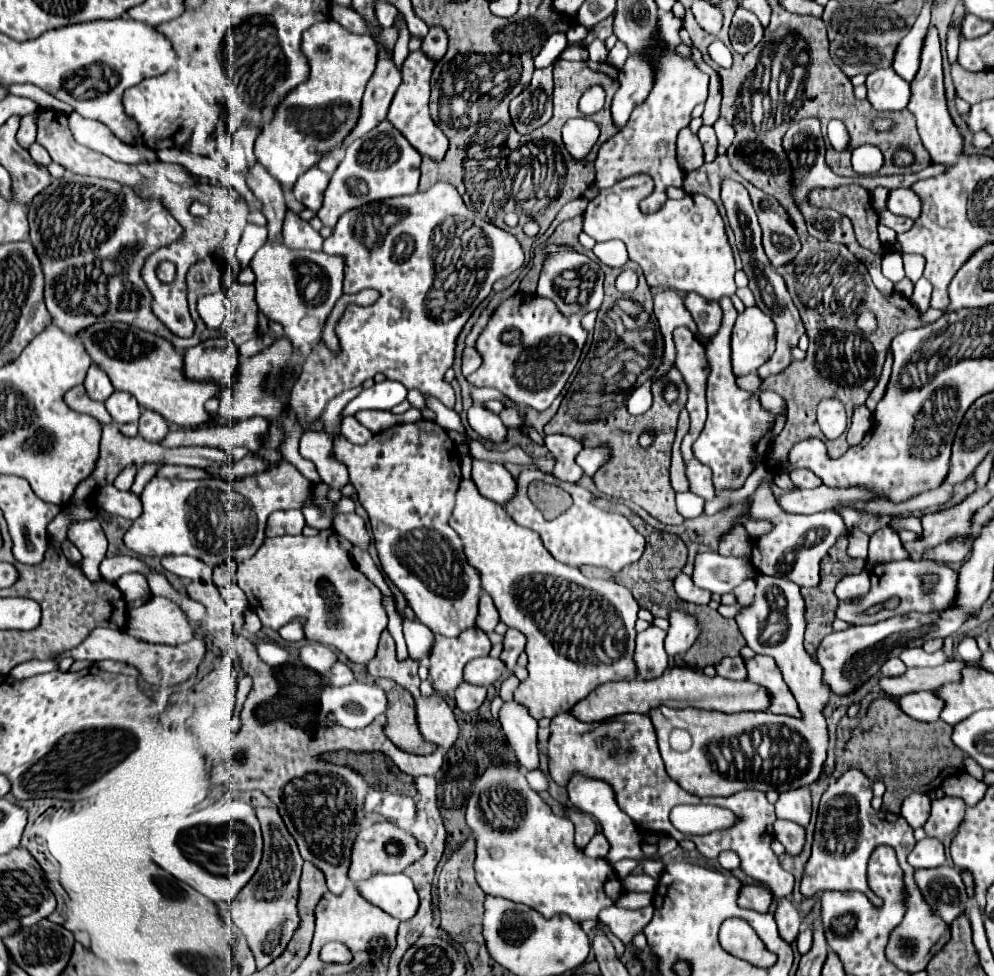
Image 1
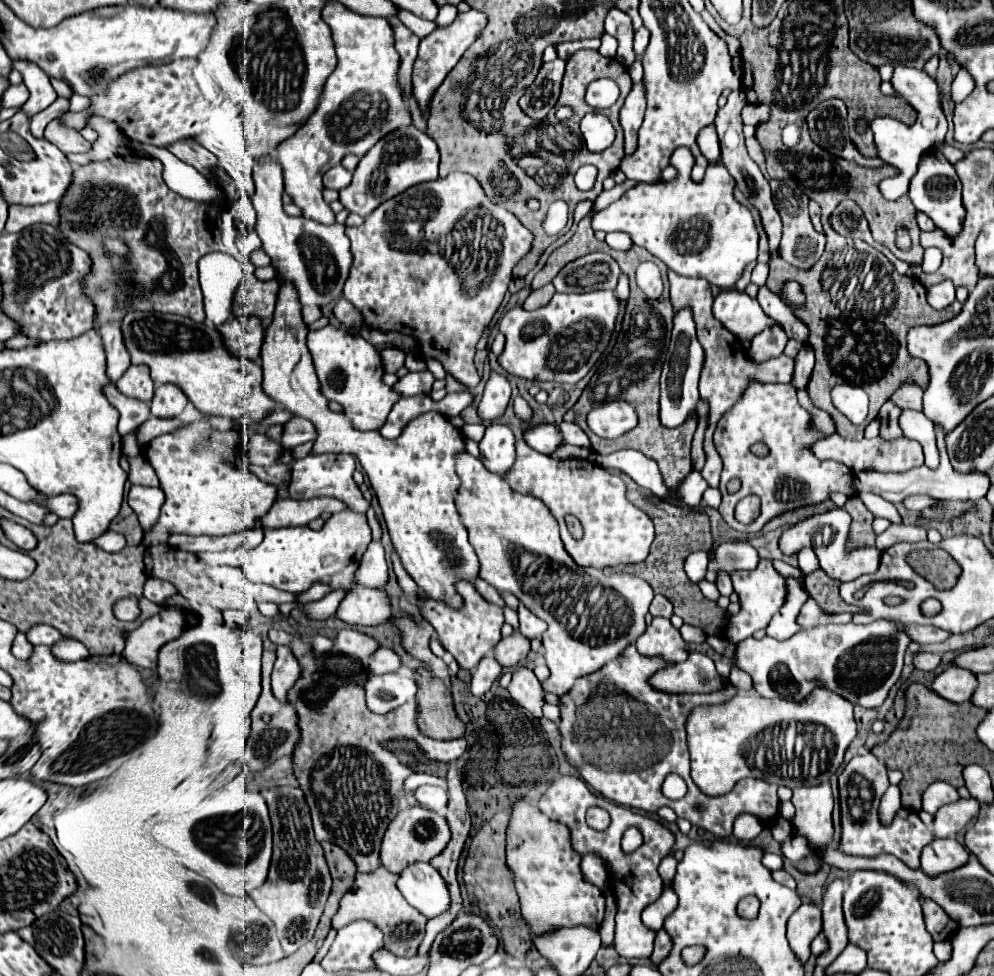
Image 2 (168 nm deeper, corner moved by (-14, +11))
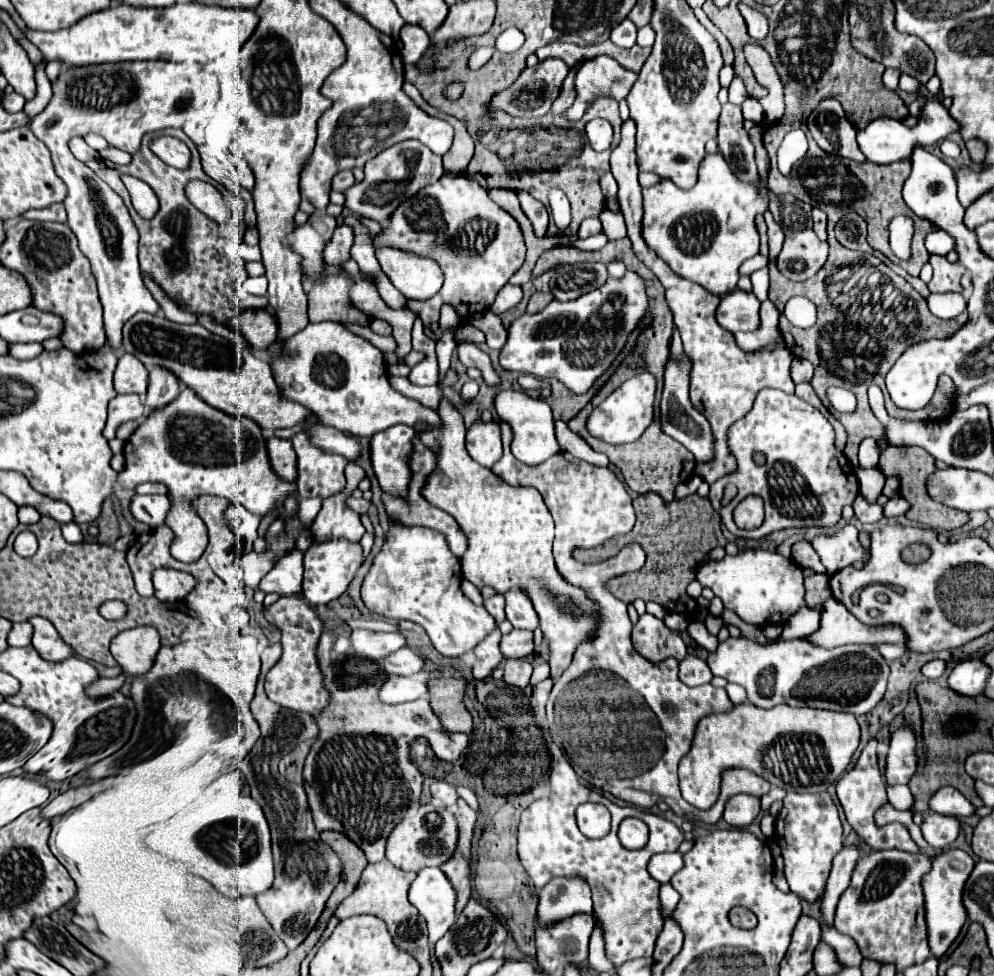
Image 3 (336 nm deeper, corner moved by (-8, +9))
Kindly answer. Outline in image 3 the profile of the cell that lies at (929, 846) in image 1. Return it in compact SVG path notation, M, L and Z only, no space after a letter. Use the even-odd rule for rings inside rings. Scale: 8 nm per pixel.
M940 849L932 857L932 869L922 877L924 901L926 901L926 923L928 923L928 939L930 951L936 957L942 957L952 941L958 937L962 925L966 923L966 909L962 907L962 887L968 875L974 869L974 859L960 849Z

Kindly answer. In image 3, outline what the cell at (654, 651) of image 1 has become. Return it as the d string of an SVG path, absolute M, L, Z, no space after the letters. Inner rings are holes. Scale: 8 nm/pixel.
M644 613L640 621L634 625L632 631L632 643L634 649L650 659L650 661L662 661L666 657L674 657L682 661L686 657L686 645L678 633L672 633L664 621Z

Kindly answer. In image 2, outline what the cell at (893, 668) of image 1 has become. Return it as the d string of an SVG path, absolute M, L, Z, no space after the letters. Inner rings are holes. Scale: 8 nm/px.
M920 653L914 659L916 669L922 669L922 671L934 671L940 665L940 661L942 661L942 657L936 653Z

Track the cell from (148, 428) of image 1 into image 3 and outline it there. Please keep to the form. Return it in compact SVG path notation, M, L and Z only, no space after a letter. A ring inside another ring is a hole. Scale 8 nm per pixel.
M154 367L150 371L146 405L152 411L154 409L162 409L162 407L170 405L178 395L180 395L180 383L178 383L178 379L170 371L166 371L162 367Z

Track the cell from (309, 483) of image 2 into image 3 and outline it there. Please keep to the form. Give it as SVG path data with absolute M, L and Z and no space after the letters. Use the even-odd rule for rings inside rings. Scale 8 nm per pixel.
M304 431L298 433L292 439L292 443L298 457L296 487L300 499L310 499L310 497L328 499L330 495L338 495L346 487L344 469L350 461L344 455L326 453L310 445Z

